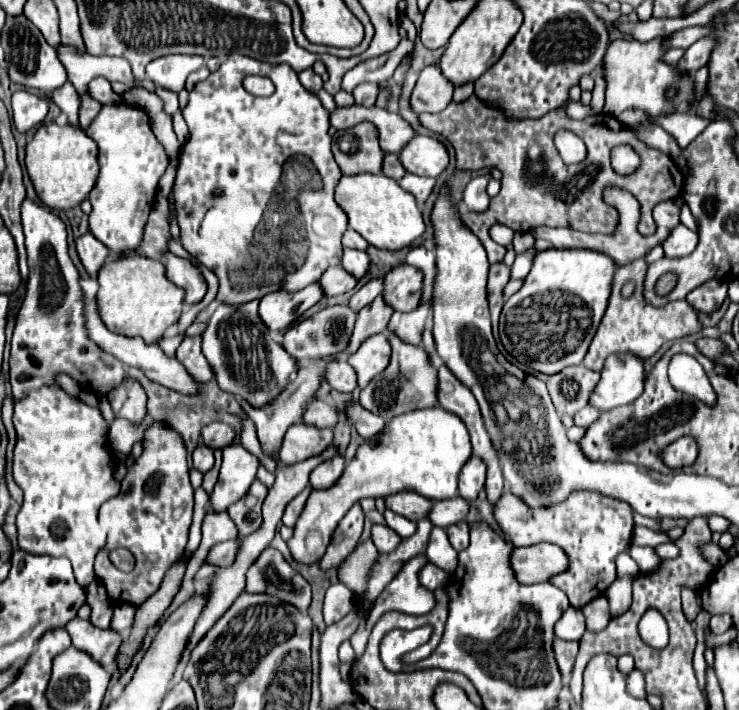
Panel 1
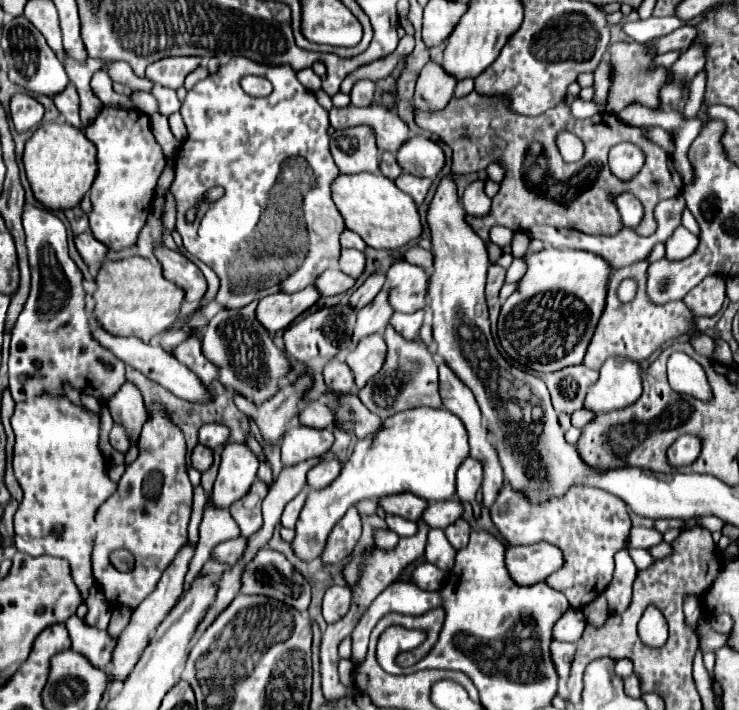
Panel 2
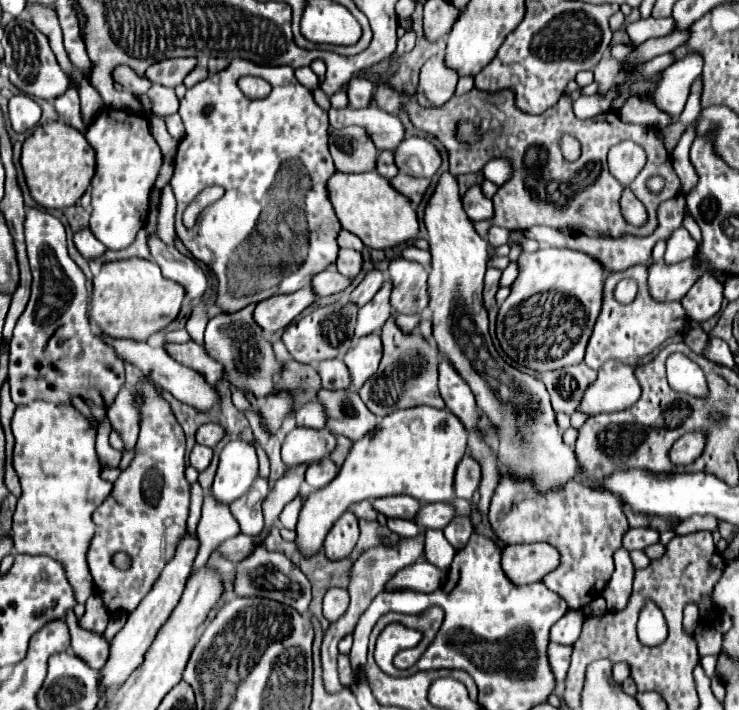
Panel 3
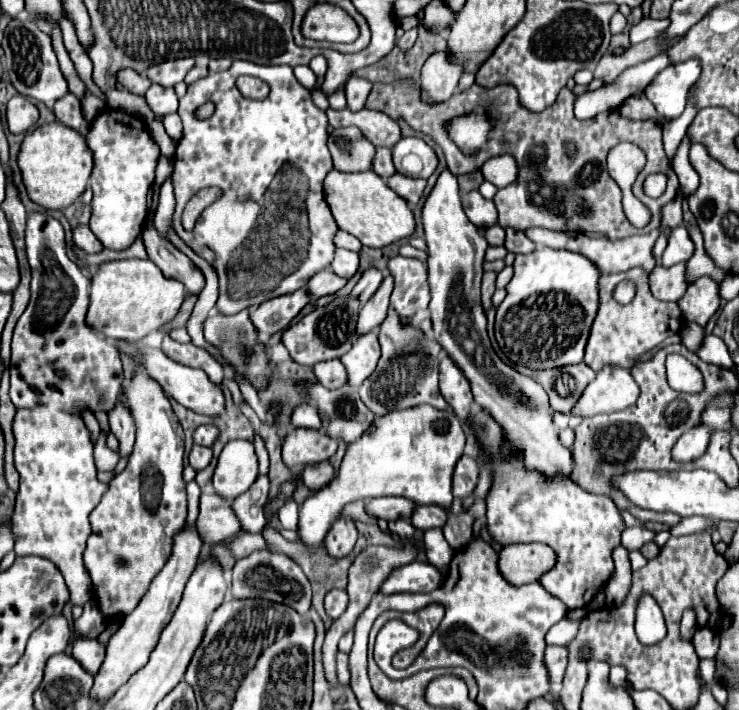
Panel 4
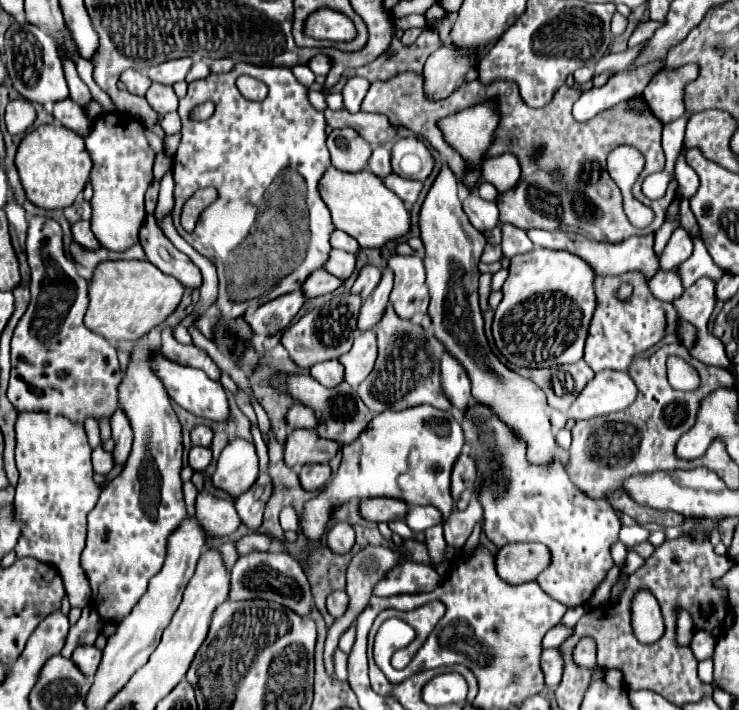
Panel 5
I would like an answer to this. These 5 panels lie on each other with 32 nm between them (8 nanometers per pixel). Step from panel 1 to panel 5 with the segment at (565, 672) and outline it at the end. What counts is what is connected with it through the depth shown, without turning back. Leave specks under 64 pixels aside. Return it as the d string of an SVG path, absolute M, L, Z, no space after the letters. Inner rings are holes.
M546 648L542 652L542 668L544 668L544 674L546 674L548 688L554 690L560 684L562 672L564 672L564 660L562 660L560 648Z

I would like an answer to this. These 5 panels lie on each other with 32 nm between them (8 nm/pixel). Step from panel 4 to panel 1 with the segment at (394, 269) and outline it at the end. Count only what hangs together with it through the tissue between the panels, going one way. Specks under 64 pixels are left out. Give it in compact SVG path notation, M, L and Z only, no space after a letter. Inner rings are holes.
M408 264L392 268L384 276L384 302L398 312L410 312L420 304L420 272Z

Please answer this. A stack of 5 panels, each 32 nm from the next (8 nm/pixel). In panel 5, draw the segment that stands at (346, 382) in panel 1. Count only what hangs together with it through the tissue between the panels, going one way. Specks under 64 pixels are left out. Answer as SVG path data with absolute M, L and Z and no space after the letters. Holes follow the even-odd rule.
M338 360L320 362L310 368L310 374L314 380L318 380L326 388L336 388L344 382L344 366Z

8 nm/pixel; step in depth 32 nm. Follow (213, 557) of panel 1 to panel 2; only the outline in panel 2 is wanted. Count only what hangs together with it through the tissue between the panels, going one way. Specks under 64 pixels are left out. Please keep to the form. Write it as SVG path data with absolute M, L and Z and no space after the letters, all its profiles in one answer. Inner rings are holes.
M238 536L234 540L226 540L222 544L218 544L214 550L212 550L212 558L218 560L218 562L224 562L224 564L234 564L238 558L240 558L240 552L244 552L244 536Z

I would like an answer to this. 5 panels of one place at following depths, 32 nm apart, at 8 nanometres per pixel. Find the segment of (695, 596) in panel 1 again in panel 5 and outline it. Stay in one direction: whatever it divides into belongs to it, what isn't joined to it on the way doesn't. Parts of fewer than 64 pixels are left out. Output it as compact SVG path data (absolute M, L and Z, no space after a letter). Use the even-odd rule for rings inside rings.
M688 610L680 612L678 616L678 632L676 632L676 640L678 644L690 644L694 636L694 626L692 626L692 614Z

